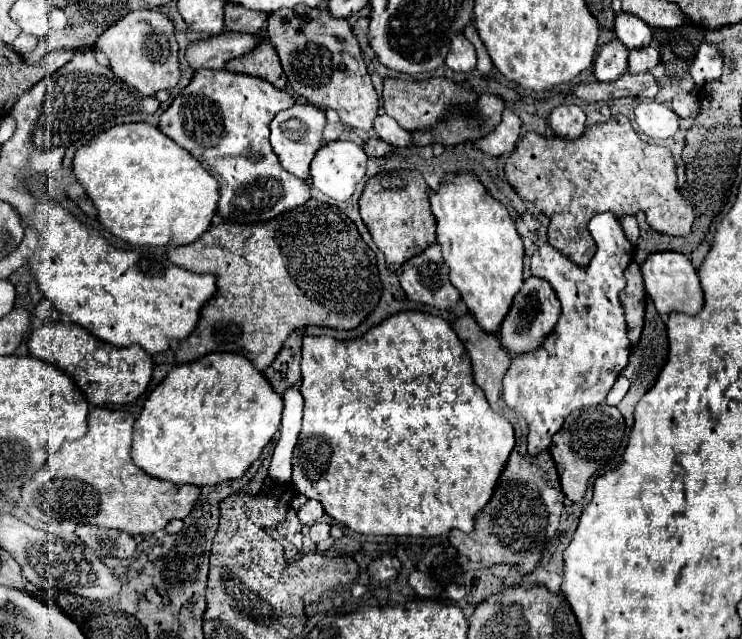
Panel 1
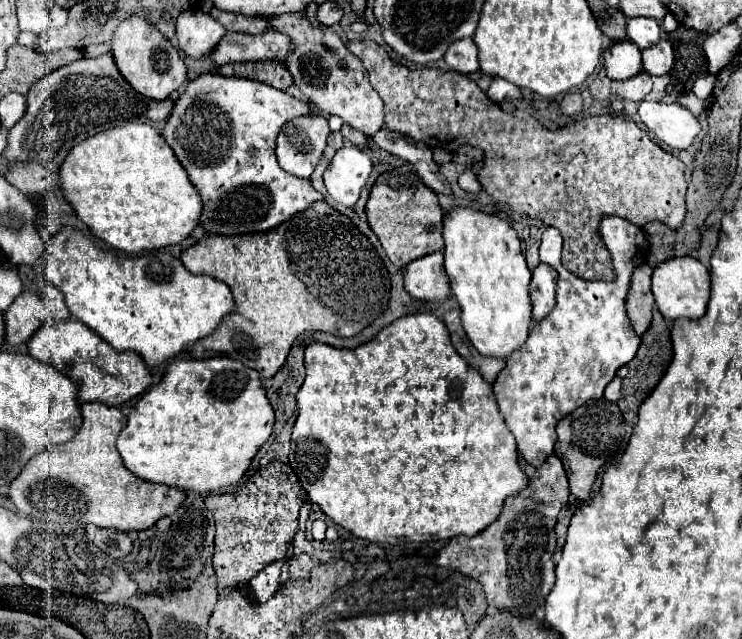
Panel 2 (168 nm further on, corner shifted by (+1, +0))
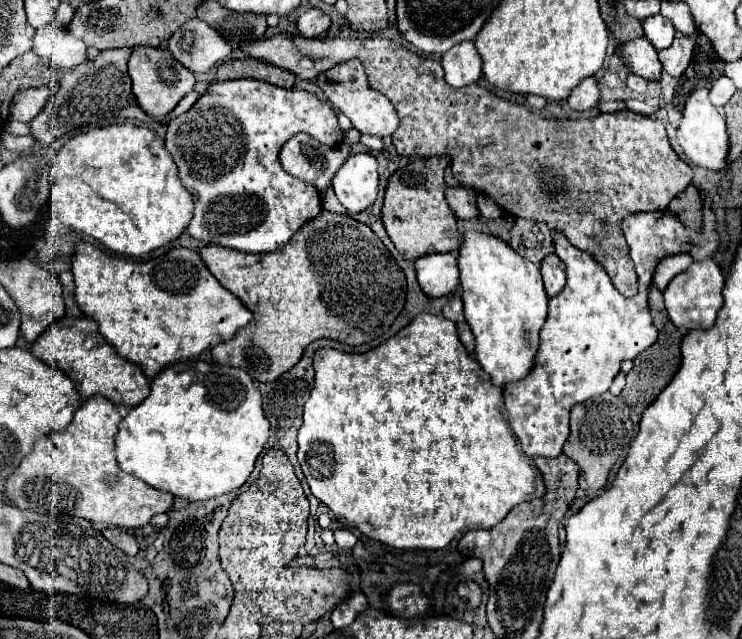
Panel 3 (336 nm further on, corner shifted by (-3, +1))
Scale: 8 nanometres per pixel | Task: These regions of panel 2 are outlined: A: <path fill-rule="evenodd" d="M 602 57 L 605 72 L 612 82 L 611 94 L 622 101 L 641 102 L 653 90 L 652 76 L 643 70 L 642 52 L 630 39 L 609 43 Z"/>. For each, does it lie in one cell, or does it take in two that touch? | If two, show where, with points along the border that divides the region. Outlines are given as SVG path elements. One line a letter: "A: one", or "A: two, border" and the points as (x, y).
A: two, border (644, 72), (636, 74), (631, 78), (612, 80)

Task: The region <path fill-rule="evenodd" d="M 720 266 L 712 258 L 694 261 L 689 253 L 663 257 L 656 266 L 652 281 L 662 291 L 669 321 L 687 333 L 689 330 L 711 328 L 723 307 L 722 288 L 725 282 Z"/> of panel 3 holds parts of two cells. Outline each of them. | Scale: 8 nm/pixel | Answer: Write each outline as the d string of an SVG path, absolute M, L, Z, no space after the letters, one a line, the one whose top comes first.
M689 253L673 254L672 256L663 257L656 266L652 281L659 290L665 290L669 281L677 274L685 271L686 267L693 264L694 258Z
M712 258L693 261L685 271L674 276L662 291L668 319L682 333L711 328L715 324L717 313L723 307L722 288L725 279L721 272L720 266Z

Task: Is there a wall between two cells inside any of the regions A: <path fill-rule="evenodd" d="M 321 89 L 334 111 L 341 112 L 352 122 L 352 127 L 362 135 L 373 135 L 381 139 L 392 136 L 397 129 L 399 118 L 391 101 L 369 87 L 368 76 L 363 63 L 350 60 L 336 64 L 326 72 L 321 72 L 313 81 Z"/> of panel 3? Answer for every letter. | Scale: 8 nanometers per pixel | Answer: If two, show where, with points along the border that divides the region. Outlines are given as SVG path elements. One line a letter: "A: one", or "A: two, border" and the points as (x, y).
A: one

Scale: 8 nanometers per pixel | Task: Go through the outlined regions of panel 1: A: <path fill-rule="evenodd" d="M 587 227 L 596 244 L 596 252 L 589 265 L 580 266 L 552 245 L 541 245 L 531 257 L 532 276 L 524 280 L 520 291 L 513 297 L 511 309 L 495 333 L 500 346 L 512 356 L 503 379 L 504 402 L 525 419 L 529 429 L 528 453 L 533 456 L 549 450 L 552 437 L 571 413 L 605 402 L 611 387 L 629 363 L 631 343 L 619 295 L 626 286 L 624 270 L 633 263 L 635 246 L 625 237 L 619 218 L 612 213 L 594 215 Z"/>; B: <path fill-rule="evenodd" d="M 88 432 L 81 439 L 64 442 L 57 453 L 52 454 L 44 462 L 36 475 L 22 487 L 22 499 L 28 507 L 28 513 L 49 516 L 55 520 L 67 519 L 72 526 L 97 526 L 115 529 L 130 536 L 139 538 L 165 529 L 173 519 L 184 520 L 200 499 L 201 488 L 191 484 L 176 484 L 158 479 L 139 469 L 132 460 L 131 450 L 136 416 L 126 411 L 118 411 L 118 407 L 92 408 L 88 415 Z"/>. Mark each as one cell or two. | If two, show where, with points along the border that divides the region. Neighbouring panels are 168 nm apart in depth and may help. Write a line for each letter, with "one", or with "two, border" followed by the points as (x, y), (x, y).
A: two, border (532, 276), (544, 280), (551, 287), (560, 302), (561, 313), (538, 347), (512, 357)
B: one

